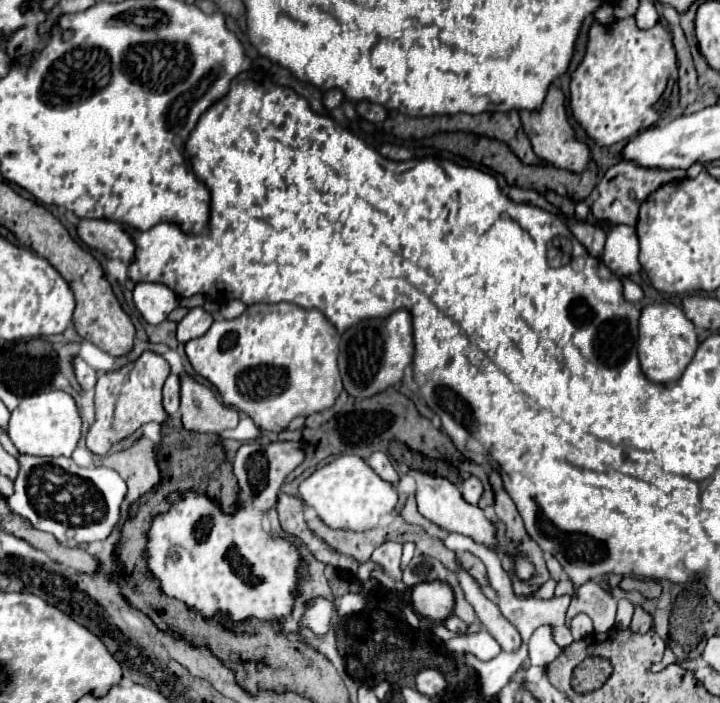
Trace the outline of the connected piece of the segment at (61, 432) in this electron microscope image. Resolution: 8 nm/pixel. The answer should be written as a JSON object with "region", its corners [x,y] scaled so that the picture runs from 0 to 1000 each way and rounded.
{"region":[[[64,555],[31,566],[14,595],[11,620],[31,646],[44,649],[97,649],[111,626],[114,597],[103,566],[86,555]]]}

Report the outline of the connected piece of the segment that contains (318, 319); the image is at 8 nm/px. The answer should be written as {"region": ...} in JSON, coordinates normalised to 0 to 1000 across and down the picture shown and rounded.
{"region":[[[403,430],[386,432],[350,432],[333,452],[325,455],[300,455],[292,469],[258,489],[258,506],[267,523],[283,535],[292,546],[303,552],[308,569],[342,586],[361,612],[392,615],[411,592],[431,592],[436,586],[453,583],[464,575],[475,558],[472,529],[469,529],[469,486],[472,475],[439,438],[425,441]]]}

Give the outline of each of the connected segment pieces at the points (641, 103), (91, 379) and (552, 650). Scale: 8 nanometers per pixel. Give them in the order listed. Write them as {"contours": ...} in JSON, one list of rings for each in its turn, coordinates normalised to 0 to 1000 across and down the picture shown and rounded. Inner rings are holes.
{"contours":[[[[869,26],[856,28],[850,43],[842,46],[825,31],[814,80],[792,117],[794,162],[831,208],[850,208],[858,199],[878,196],[897,176],[914,171],[906,151],[919,137],[931,100],[939,100],[939,74],[919,34],[889,43],[881,26]]],[[[111,506],[100,509],[100,521],[103,521],[103,532],[114,555],[128,555],[133,549],[133,526],[128,526]]],[[[750,890],[733,910],[733,939],[742,947],[761,947],[778,933],[781,922],[769,913],[767,890]]]]}

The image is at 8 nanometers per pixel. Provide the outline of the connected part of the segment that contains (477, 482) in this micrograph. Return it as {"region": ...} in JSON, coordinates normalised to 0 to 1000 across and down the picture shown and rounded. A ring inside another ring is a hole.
{"region":[[[653,677],[650,683],[642,686],[639,697],[642,697],[642,706],[644,706],[647,714],[653,714],[653,717],[664,717],[664,711],[669,708],[669,700],[672,700],[672,688],[669,688],[667,680]]]}

